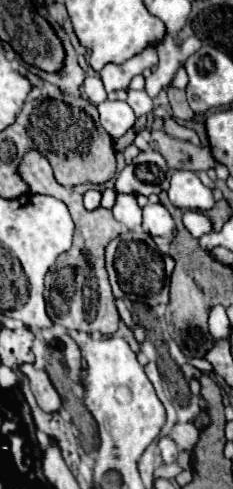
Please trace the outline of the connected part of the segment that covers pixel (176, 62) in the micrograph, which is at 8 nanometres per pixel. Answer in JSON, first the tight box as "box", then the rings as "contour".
{"box":[145,35,200,98],"contour":[[[164,35],[164,39],[158,43],[158,57],[160,63],[152,71],[152,75],[145,78],[145,91],[151,98],[160,93],[164,85],[168,85],[176,71],[182,67],[182,63],[200,49],[200,41],[196,37],[188,37],[182,43],[176,41],[172,35]]]}

